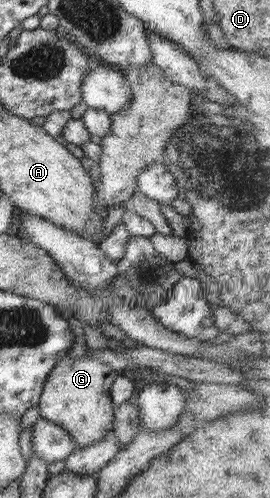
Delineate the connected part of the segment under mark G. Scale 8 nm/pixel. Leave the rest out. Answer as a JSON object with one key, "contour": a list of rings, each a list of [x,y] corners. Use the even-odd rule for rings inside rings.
{"contour":[[[82,355],[79,358],[66,356],[46,376],[40,401],[36,404],[40,416],[65,428],[65,432],[73,438],[75,448],[97,444],[114,430],[115,405],[112,403],[110,388],[121,373],[91,355]]]}

